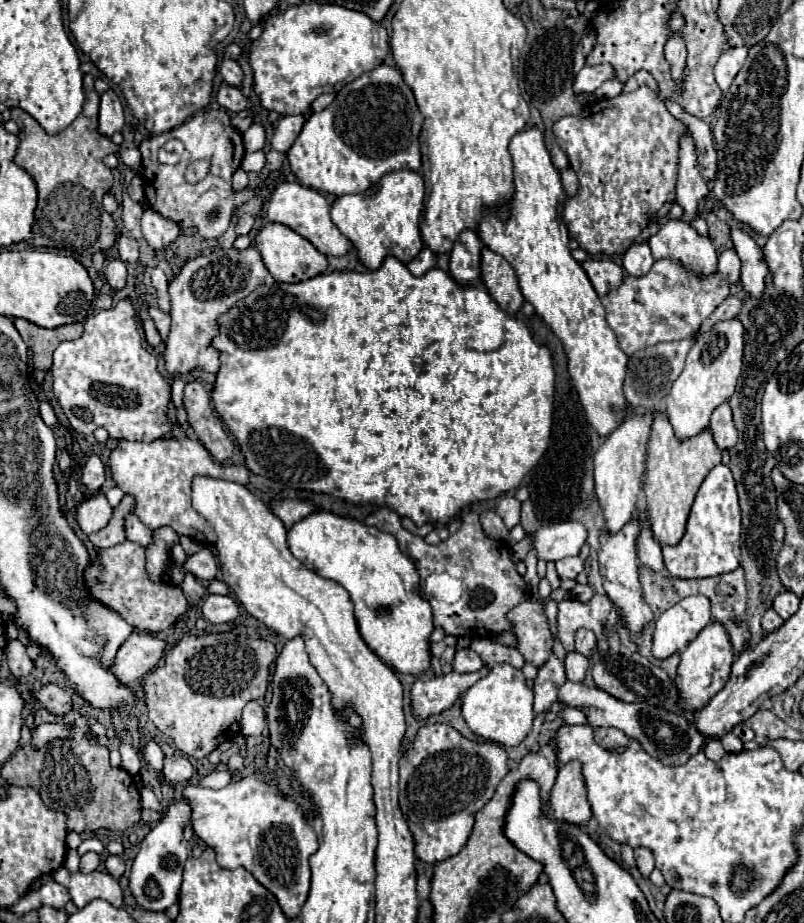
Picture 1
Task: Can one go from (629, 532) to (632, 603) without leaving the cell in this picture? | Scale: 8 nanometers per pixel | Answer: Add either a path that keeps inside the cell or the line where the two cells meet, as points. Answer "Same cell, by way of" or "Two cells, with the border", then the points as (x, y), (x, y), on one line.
Same cell, by way of (634, 595)

